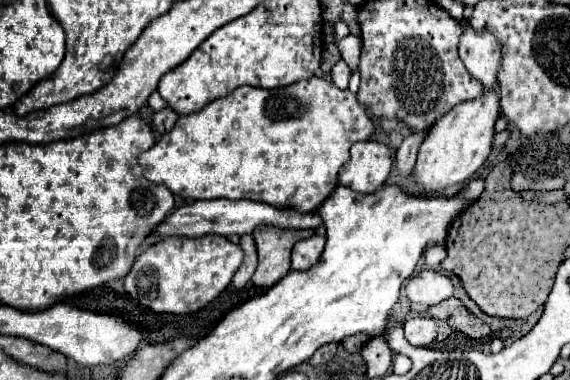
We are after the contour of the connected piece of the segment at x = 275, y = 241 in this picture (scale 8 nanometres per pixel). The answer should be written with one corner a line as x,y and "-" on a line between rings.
262,224
252,234
258,248
258,268
252,276
252,282
260,288
274,286
280,278
290,272
290,252
298,240
312,236
314,230
296,230
296,228
278,228

